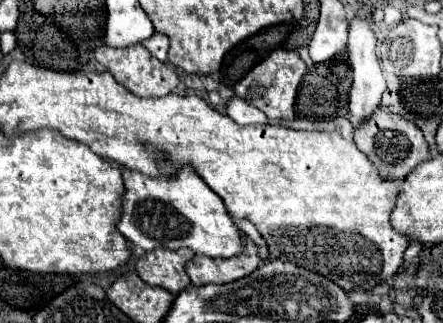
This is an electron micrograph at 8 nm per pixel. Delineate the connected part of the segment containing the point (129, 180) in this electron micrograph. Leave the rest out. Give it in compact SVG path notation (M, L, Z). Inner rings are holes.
M184 167L178 177L152 179L138 171L122 169L126 193L122 197L120 233L144 251L164 247L170 251L190 249L206 257L234 257L244 251L244 231L232 221L224 201L190 169Z

